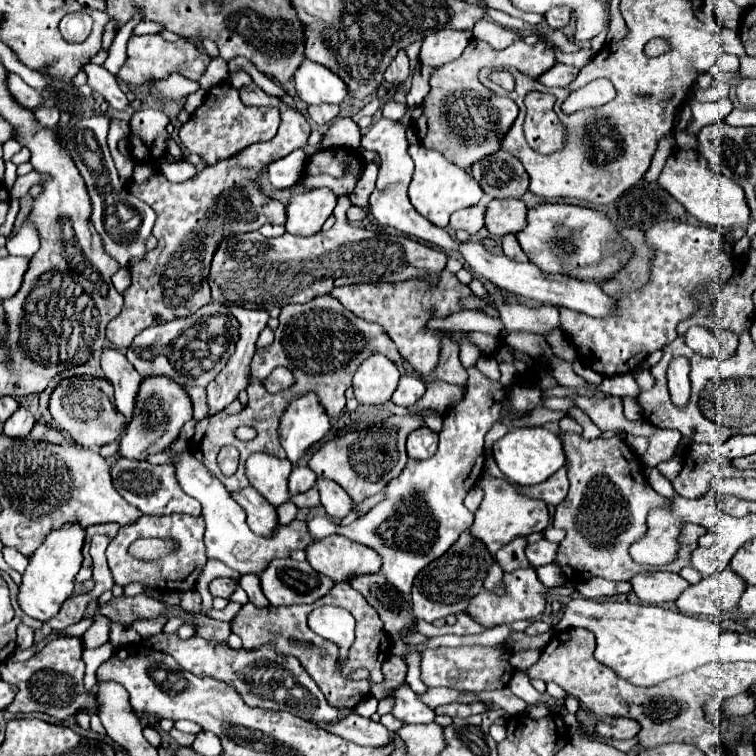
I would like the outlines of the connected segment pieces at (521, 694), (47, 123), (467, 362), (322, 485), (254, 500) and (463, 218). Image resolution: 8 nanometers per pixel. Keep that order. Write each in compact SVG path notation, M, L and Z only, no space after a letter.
M516 672L516 674L512 676L508 688L510 688L518 698L522 698L526 704L536 704L536 702L546 702L548 706L564 704L564 700L562 700L562 702L556 702L556 700L552 700L548 694L538 694L538 692L534 690L534 686L530 684L530 678L528 678L524 672Z
M59 104L53 107L46 108L40 107L34 111L35 119L46 128L56 129L58 121L60 119L60 107Z
M464 340L464 342L460 344L460 360L464 360L464 366L466 366L466 368L468 368L468 366L474 366L478 358L480 358L480 350L478 350L474 344L470 344L468 340Z
M318 480L318 490L320 490L320 504L324 506L326 514L334 520L342 520L350 514L354 508L352 498L346 494L342 486L338 486L332 480Z
M248 486L244 490L230 492L230 494L248 514L248 526L252 528L252 532L256 532L260 536L268 536L268 532L274 530L274 526L278 522L276 510L260 492L256 492L252 486Z
M484 204L464 208L460 212L454 212L450 218L450 228L452 230L466 230L468 234L476 234L484 226Z

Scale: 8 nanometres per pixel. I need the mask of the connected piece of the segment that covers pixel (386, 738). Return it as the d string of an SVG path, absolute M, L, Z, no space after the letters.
M356 712L340 718L340 722L336 726L324 726L324 724L318 724L322 728L328 728L330 732L358 744L358 746L388 746L392 742L392 734L380 724L380 722L374 722L370 718L362 718L358 716Z

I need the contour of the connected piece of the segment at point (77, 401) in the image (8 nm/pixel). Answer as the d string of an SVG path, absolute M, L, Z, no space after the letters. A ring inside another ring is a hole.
M72 376L60 380L50 396L48 410L62 432L66 432L78 446L90 450L98 450L100 446L114 442L126 424L126 416L114 406L114 390L106 378Z

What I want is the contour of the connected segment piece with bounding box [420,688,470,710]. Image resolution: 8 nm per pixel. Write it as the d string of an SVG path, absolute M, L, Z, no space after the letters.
M428 688L420 700L428 706L428 708L438 708L442 704L448 704L448 702L456 702L460 696L464 694L470 694L470 692L458 692L458 690L452 690L452 688Z

